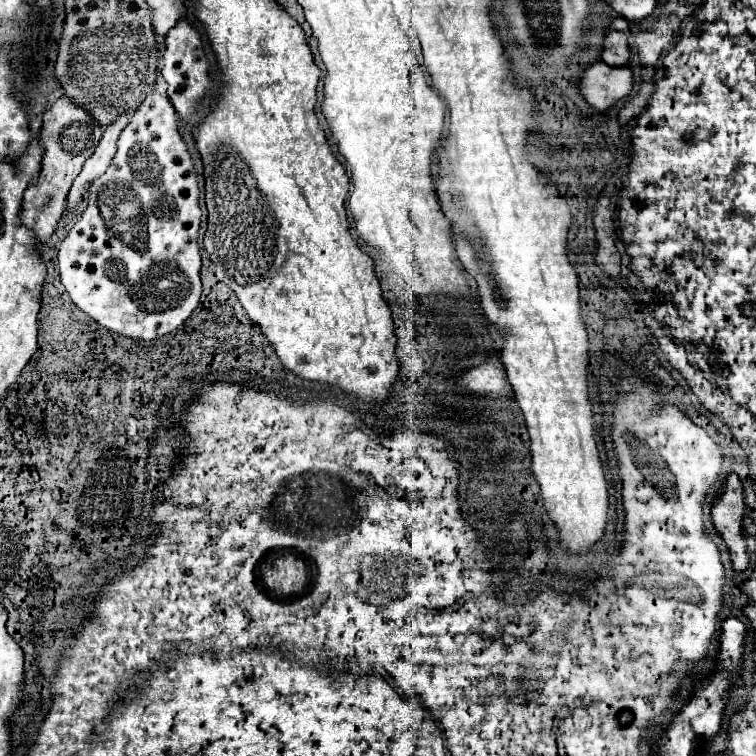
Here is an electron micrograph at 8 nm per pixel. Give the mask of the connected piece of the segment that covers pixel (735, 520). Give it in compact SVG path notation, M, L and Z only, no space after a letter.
M736 474L728 476L728 484L724 486L722 494L714 502L712 520L716 530L722 534L732 564L736 571L748 568L748 554L746 554L746 538L742 534L742 522L746 516L746 502L744 502L744 486Z

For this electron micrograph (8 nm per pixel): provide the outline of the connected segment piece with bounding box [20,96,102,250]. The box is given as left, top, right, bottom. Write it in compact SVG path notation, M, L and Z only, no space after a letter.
M62 96L52 108L44 112L44 122L40 128L40 144L44 148L40 176L36 184L30 184L26 188L22 198L22 212L20 212L24 226L32 230L38 238L38 250L42 250L44 244L54 234L54 228L64 212L68 190L74 178L78 176L84 160L90 156L90 150L94 150L94 146L98 144L100 136L102 136L102 128L94 124L94 118L90 118L82 108L70 104L66 96Z

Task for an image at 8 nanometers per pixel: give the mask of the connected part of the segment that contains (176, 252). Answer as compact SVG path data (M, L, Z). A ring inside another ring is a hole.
M152 92L122 130L110 168L92 182L88 208L60 244L60 280L72 302L100 326L128 338L154 340L178 328L198 306L202 294L198 196L196 170L178 132L172 100L160 92Z

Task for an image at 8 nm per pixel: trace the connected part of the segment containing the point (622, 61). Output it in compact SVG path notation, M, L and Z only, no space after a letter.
M616 20L612 22L608 36L604 40L604 52L602 60L612 66L626 66L630 60L630 46L628 46L628 22L626 20Z

